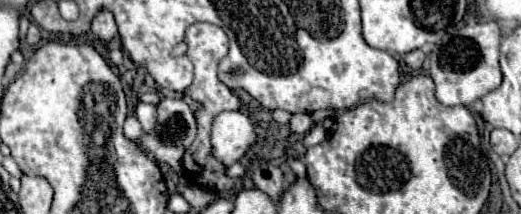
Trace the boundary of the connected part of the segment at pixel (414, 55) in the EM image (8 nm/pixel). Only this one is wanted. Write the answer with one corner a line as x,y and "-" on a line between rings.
413,50
413,52
403,54
403,60
405,60
405,64
407,64
411,70
419,70
419,68
423,66
425,54
423,54
423,50

